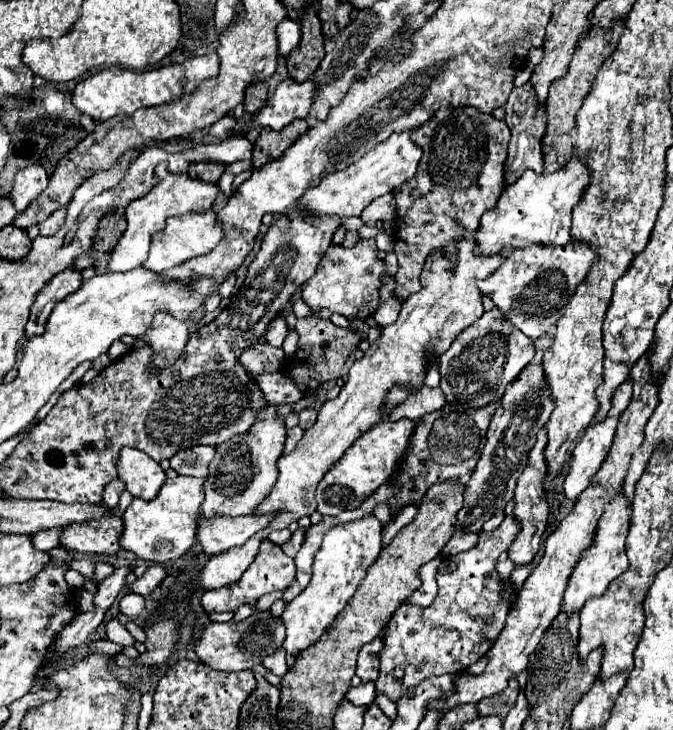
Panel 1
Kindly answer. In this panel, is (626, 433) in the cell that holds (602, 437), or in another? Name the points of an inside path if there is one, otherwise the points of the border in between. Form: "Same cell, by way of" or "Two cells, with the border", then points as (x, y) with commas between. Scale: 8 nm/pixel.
Two cells, with the border (584, 489), (590, 484), (595, 472), (600, 469), (604, 459), (607, 459), (608, 451), (610, 451), (617, 429), (618, 419), (632, 400), (632, 379)

